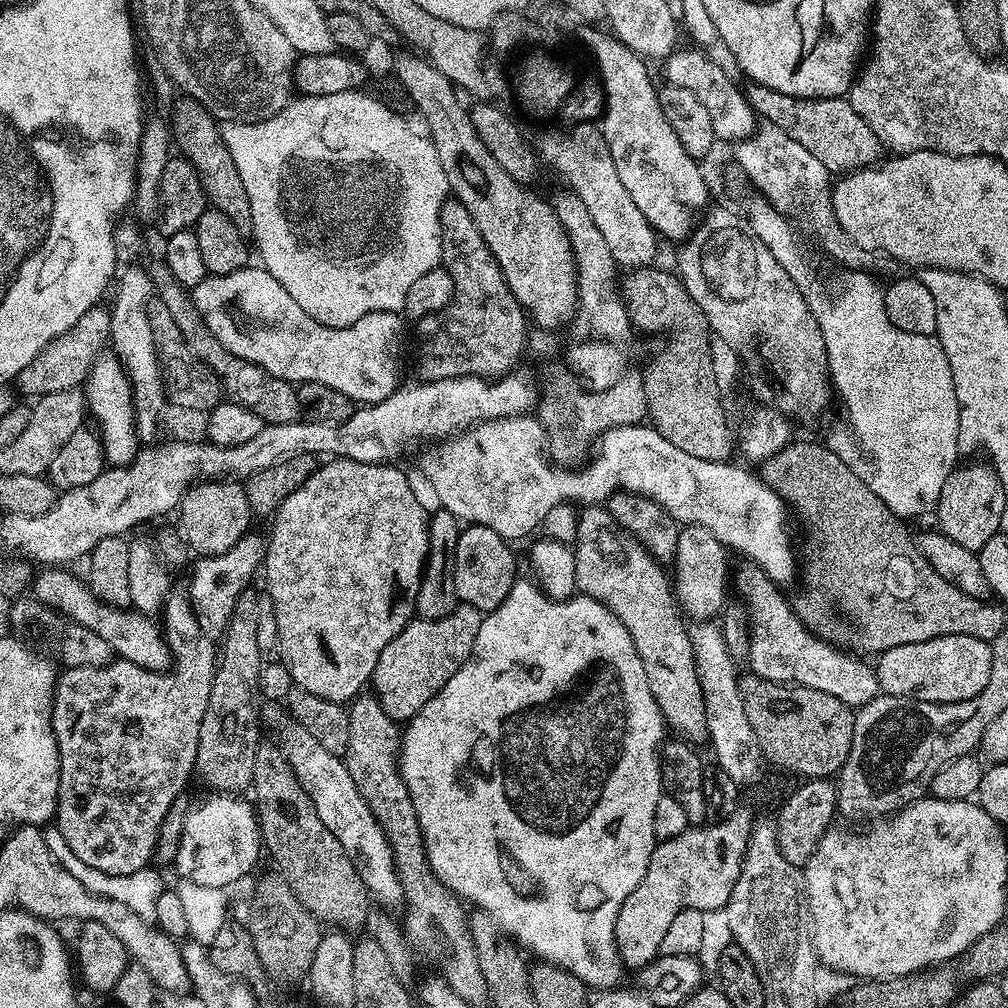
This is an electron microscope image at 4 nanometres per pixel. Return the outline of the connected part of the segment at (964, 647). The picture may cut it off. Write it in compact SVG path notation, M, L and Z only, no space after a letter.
M950 634L942 638L930 638L930 642L910 642L906 646L894 646L879 653L874 660L876 681L885 696L910 698L922 702L962 702L982 694L986 682L990 682L990 662L992 645L982 638L970 638L966 634Z

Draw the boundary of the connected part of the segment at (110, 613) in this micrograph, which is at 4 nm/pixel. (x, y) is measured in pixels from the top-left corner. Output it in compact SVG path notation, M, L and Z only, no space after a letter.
M48 566L35 573L30 592L45 608L67 618L86 630L94 630L105 642L110 642L113 653L121 660L129 660L151 672L167 672L172 667L172 652L164 639L161 625L151 616L127 608L115 608L96 597L87 579L75 576L64 566Z

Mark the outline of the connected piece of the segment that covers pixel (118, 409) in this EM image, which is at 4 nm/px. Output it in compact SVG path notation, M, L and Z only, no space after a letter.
M104 354L89 373L82 391L86 397L86 408L96 421L101 440L104 441L104 458L109 465L131 464L142 447L136 434L136 403L132 397L132 384L124 373L124 365L115 355Z

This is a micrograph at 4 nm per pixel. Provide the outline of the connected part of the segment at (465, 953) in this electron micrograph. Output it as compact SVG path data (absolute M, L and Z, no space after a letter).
M361 694L347 705L350 722L350 746L346 746L346 754L342 758L346 770L350 770L350 778L354 778L354 786L358 786L358 794L366 798L366 806L374 814L378 826L386 834L392 847L392 857L398 878L402 882L404 895L404 932L392 920L380 920L376 924L374 939L382 950L386 950L386 958L390 958L392 968L398 974L405 974L412 968L412 952L408 948L421 948L429 952L440 963L439 975L469 1006L485 1003L488 1000L486 982L482 978L482 970L478 970L478 954L474 950L474 942L470 938L468 912L460 897L454 895L434 874L430 862L426 858L426 846L422 838L422 826L418 822L418 814L414 810L414 802L410 800L410 790L406 790L406 782L400 776L400 741L402 728L397 720L390 718L386 710L382 710L380 701L372 694Z

